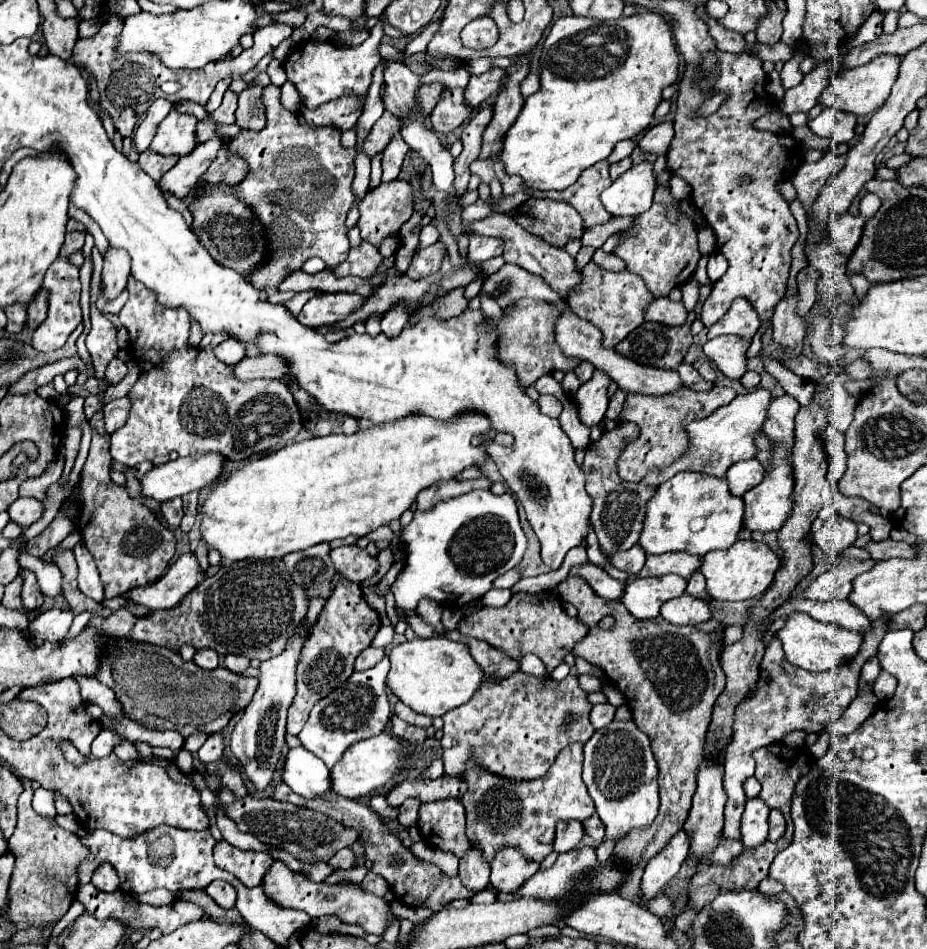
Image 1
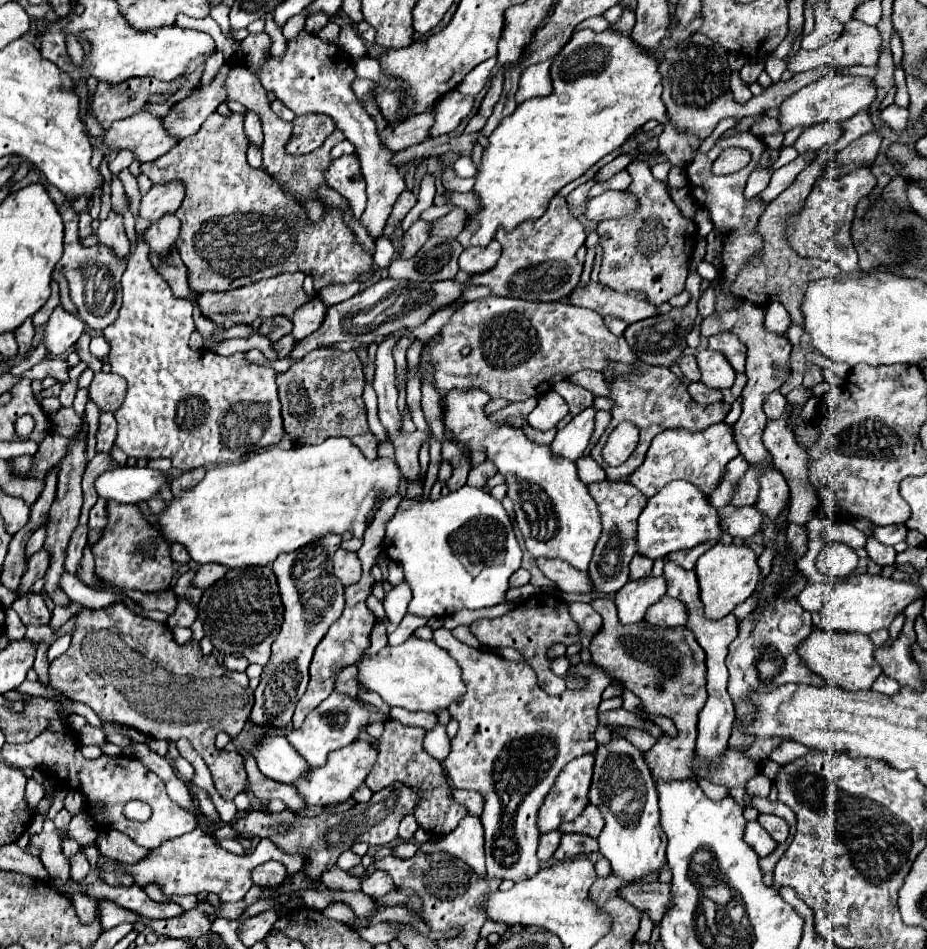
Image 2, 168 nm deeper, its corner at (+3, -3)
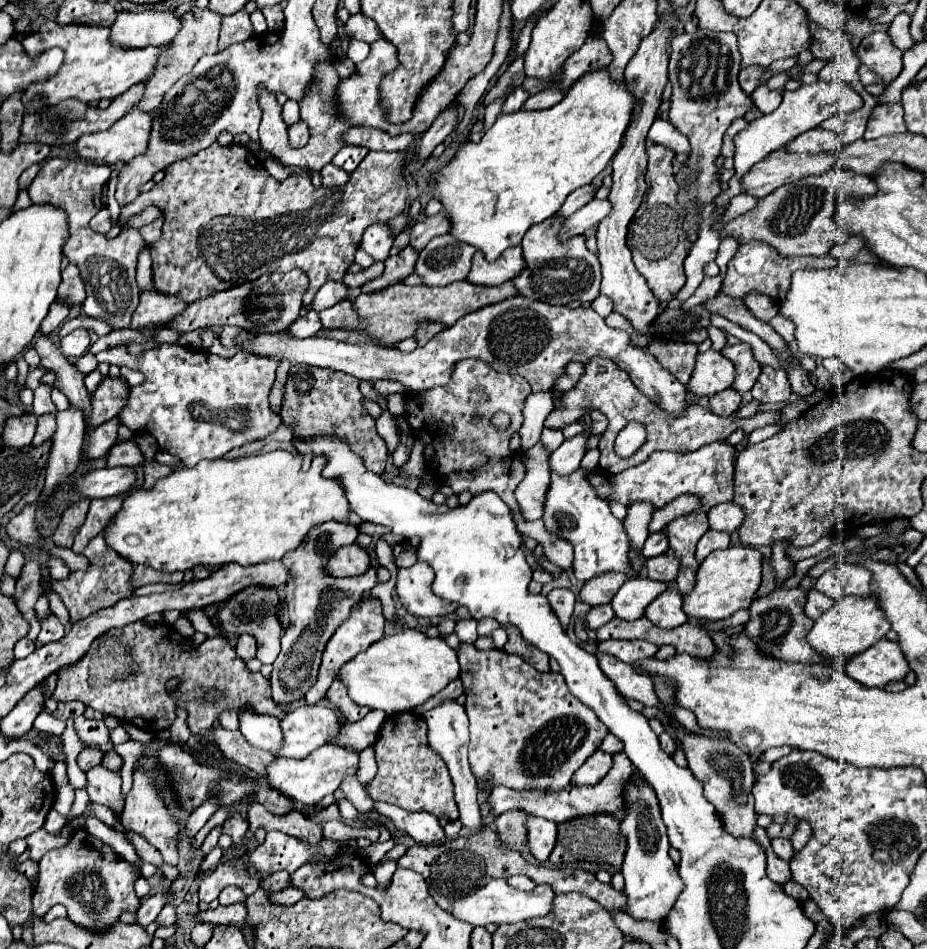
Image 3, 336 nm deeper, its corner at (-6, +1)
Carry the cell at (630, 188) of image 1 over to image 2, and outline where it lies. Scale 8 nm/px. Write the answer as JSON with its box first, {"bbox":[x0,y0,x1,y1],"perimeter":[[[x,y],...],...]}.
{"bbox":[584,191,638,223],"perimeter":[[[606,191],[588,201],[584,215],[586,215],[586,219],[600,223],[604,219],[614,219],[614,217],[622,217],[626,213],[634,213],[636,207],[638,205],[632,195],[628,195],[624,191]]]}

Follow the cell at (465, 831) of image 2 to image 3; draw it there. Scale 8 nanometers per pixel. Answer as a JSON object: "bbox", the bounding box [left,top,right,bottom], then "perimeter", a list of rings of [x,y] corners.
{"bbox":[423,701,485,833],"perimeter":[[[445,701],[443,705],[423,713],[423,719],[427,723],[427,739],[429,745],[435,753],[439,753],[439,757],[447,763],[447,769],[451,773],[451,779],[455,783],[455,803],[459,807],[459,815],[461,815],[461,823],[469,833],[481,833],[485,829],[485,821],[481,817],[479,811],[479,803],[477,803],[477,781],[469,769],[469,761],[467,761],[467,745],[469,745],[469,719],[467,713],[461,705],[457,705],[455,701]]]}

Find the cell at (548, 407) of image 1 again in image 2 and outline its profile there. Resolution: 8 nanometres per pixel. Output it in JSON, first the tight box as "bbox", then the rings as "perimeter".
{"bbox":[528,389,568,431],"perimeter":[[[550,389],[548,393],[544,393],[542,397],[538,397],[538,405],[536,409],[528,415],[528,423],[534,429],[546,431],[546,429],[554,429],[556,423],[560,419],[564,419],[568,415],[568,405],[566,401],[554,391]]]}

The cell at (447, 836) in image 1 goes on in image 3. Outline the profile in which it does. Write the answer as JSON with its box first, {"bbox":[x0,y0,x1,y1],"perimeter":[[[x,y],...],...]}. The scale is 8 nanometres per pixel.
{"bbox":[367,711,459,819],"perimeter":[[[411,711],[389,715],[375,741],[375,759],[379,771],[367,785],[367,795],[373,801],[393,803],[407,811],[429,811],[437,819],[459,819],[459,811],[453,799],[451,775],[447,773],[447,765],[443,765],[443,759],[429,749],[427,725],[421,715]]]}

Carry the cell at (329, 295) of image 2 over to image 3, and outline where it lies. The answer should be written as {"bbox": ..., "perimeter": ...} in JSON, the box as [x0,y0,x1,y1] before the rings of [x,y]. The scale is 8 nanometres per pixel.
{"bbox":[311,281,349,311],"perimeter":[[[327,281],[327,285],[323,285],[317,291],[317,295],[315,295],[313,303],[311,303],[311,309],[323,311],[327,307],[333,307],[341,299],[345,299],[347,293],[349,293],[349,287],[343,281]]]}

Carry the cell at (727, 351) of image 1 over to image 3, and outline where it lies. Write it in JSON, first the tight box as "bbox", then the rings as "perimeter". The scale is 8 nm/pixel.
{"bbox":[687,349,735,397],"perimeter":[[[709,349],[697,355],[697,365],[691,375],[691,381],[687,383],[687,389],[695,395],[711,397],[719,391],[729,389],[733,379],[735,367],[731,365],[731,361],[727,361],[719,351]]]}

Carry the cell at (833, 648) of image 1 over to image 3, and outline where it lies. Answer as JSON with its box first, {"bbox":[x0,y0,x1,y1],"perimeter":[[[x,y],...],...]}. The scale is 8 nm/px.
{"bbox":[845,637,909,687],"perimeter":[[[883,637],[879,645],[871,645],[871,649],[847,661],[845,671],[865,687],[885,687],[889,681],[901,681],[909,671],[909,665],[899,645]]]}

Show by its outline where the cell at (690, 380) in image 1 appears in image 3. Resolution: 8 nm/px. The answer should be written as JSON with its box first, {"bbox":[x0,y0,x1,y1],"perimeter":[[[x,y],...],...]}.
{"bbox":[709,389,741,417],"perimeter":[[[725,389],[725,391],[715,393],[713,397],[709,397],[709,409],[713,413],[723,415],[723,417],[737,411],[739,405],[741,405],[741,395],[735,393],[735,389]]]}

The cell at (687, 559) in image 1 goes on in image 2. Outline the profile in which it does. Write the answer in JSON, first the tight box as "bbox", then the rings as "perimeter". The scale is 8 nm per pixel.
{"bbox":[666,541,718,569],"perimeter":[[[706,541],[706,543],[700,543],[700,545],[692,547],[692,549],[674,551],[674,553],[670,553],[666,559],[670,559],[670,561],[674,561],[674,563],[682,565],[684,569],[694,569],[694,565],[696,565],[698,557],[700,557],[702,553],[706,553],[710,547],[714,547],[716,543],[718,543],[718,541]]]}

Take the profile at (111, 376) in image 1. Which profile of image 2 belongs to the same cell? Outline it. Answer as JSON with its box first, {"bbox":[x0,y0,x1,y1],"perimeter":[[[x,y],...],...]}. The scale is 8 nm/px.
{"bbox":[88,373,126,413],"perimeter":[[[96,373],[88,387],[88,397],[98,405],[102,413],[118,411],[122,399],[126,397],[126,381],[116,373]]]}

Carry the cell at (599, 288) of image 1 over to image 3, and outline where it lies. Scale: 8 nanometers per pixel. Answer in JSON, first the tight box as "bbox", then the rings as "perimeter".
{"bbox":[605,313,633,335],"perimeter":[[[611,313],[611,315],[607,315],[605,317],[605,321],[607,321],[607,325],[611,325],[611,327],[617,327],[617,329],[623,329],[623,331],[627,331],[629,335],[633,335],[633,325],[623,317],[623,315],[619,315],[619,313]]]}

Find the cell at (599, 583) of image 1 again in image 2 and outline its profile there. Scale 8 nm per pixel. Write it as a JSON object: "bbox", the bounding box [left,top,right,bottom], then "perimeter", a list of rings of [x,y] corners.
{"bbox":[538,557,590,593],"perimeter":[[[538,557],[538,569],[564,593],[590,593],[590,577],[588,573],[578,573],[578,569],[570,569],[566,561]]]}

